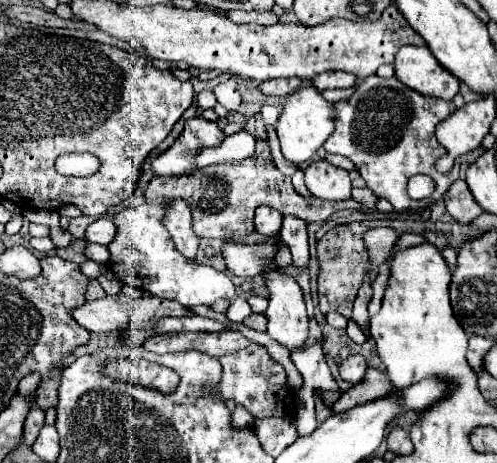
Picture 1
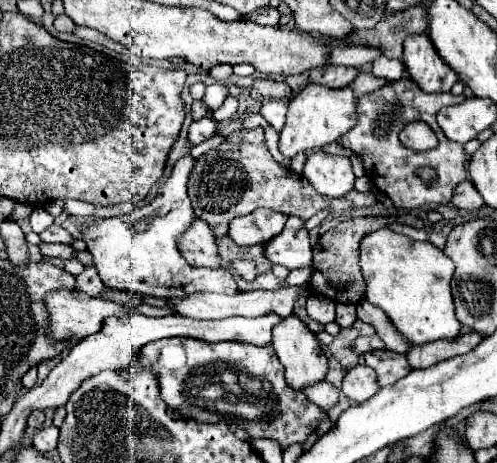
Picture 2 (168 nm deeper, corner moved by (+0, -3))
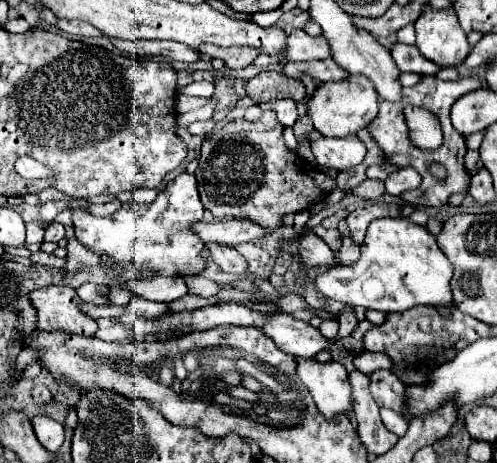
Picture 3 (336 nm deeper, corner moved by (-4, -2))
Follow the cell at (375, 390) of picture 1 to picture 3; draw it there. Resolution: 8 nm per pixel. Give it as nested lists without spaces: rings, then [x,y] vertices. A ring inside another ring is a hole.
[[[364,351],[358,357],[354,357],[354,367],[360,373],[372,373],[378,369],[392,369],[392,359],[388,359],[388,355]]]

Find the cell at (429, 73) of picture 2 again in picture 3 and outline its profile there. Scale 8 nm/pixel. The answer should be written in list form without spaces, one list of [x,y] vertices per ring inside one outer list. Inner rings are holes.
[[[426,7],[416,25],[418,51],[438,67],[458,67],[470,53],[466,33],[460,29],[454,9],[432,11]]]

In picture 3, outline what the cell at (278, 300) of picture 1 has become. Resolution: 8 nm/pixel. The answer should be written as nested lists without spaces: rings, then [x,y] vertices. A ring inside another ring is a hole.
[[[298,359],[296,373],[308,387],[318,411],[326,417],[334,417],[352,407],[350,383],[346,369],[332,361],[320,363],[316,359]]]

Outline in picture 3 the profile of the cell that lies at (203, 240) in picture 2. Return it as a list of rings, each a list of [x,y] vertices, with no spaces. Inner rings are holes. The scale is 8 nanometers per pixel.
[[[206,243],[206,251],[210,253],[210,259],[226,273],[246,273],[246,259],[234,249],[234,247],[224,247],[218,243]]]

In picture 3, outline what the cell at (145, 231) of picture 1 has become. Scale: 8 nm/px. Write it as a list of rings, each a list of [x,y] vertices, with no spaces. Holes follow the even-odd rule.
[[[184,171],[172,183],[168,183],[166,189],[160,191],[156,201],[150,203],[150,205],[140,205],[138,207],[138,203],[126,203],[116,213],[106,215],[106,217],[90,215],[86,209],[74,209],[72,211],[72,223],[76,227],[76,239],[84,247],[88,247],[96,255],[110,257],[116,265],[122,265],[122,267],[134,265],[138,269],[140,279],[176,277],[176,275],[194,277],[194,275],[202,275],[202,271],[206,269],[206,261],[202,257],[204,243],[196,235],[196,231],[192,231],[192,223],[202,221],[202,213],[204,213],[204,207],[202,207],[202,201],[198,197],[196,177],[194,174]]]

